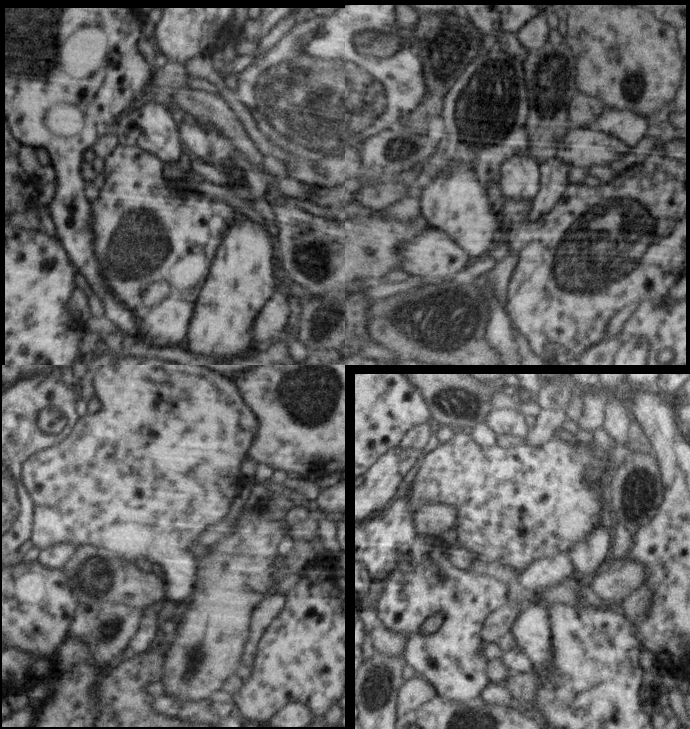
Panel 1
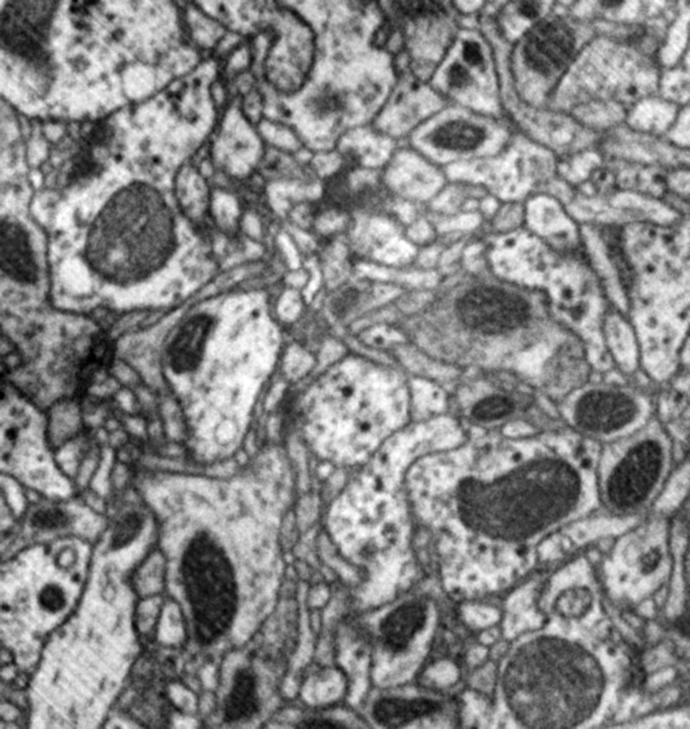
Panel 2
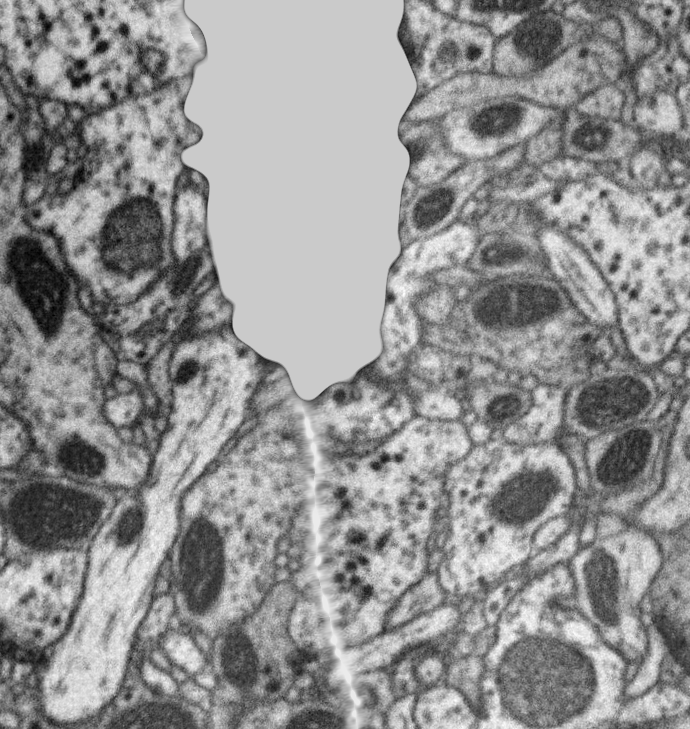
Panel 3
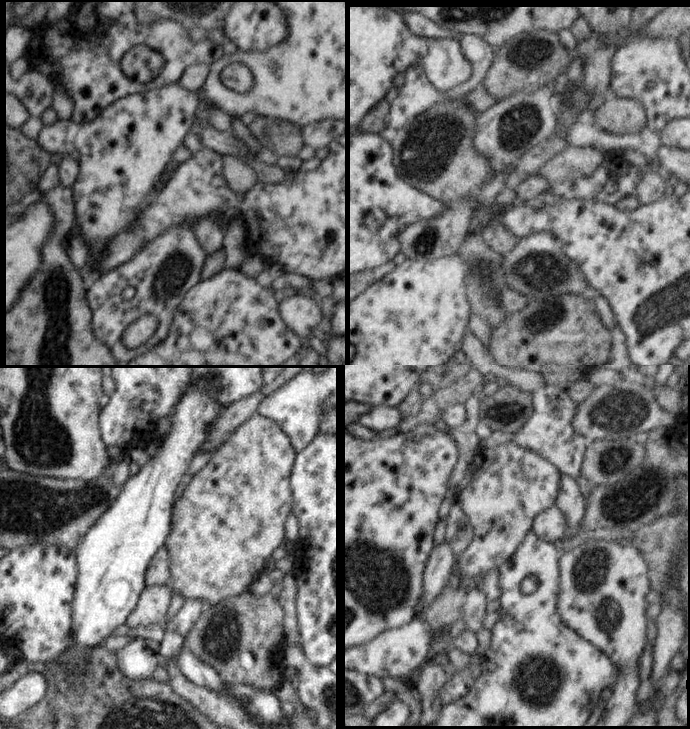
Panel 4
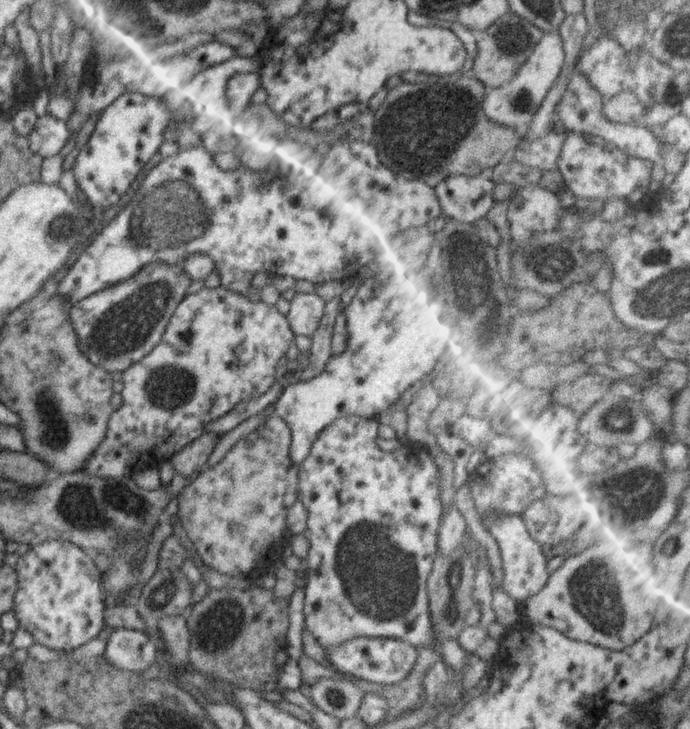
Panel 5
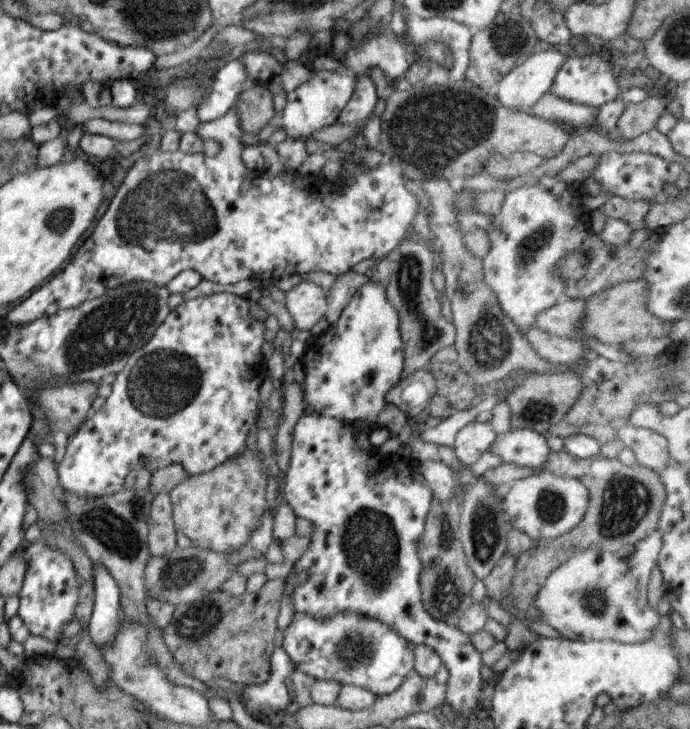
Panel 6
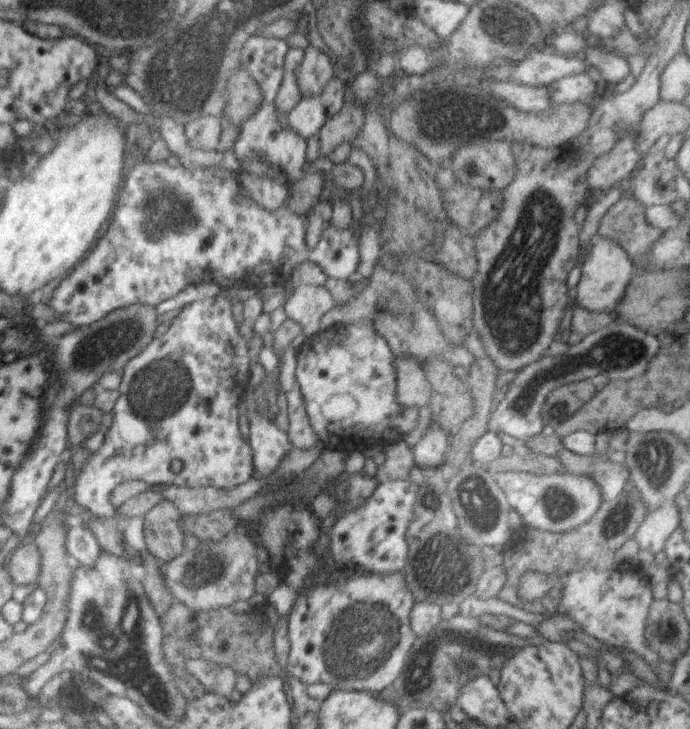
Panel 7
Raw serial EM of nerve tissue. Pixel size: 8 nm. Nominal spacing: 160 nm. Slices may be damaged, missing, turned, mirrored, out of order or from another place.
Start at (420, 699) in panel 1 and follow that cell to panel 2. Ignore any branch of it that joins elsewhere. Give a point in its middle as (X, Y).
(439, 675)

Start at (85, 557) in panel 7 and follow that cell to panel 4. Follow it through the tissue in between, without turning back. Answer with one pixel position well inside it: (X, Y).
(138, 659)

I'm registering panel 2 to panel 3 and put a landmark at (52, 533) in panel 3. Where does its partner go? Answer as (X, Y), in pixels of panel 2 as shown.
(48, 527)

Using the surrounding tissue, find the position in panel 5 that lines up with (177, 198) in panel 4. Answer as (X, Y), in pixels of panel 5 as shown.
(176, 201)

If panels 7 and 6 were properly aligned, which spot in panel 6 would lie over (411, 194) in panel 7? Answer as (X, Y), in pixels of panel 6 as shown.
(414, 194)

